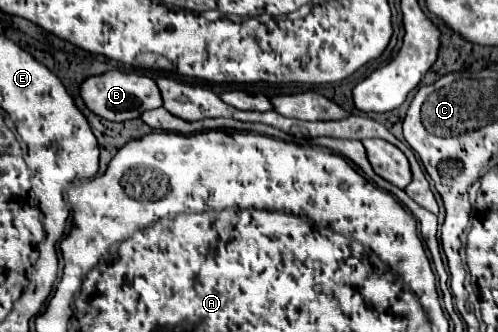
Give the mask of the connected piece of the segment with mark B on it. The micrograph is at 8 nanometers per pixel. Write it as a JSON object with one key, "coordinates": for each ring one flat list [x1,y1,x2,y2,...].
{"coordinates":[[108,71,104,75,96,75,96,77,88,77,82,85,80,85,80,95,86,103,86,107,90,111,94,111,96,115,110,119,110,121,128,121,128,119,136,119,140,117,144,111,148,109,156,109,162,107,162,95,160,89,156,85,156,81,152,81,146,75,136,75,136,73,120,73,120,71]]}

